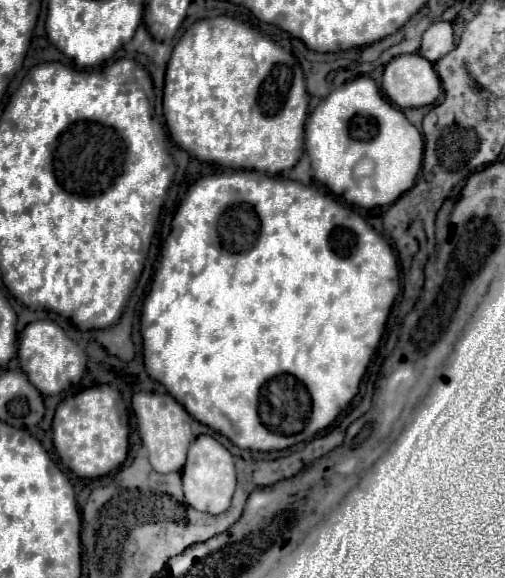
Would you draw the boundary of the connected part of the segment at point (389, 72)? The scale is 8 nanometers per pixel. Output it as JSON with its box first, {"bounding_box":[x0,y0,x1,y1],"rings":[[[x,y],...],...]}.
{"bounding_box":[382,53,440,109],"rings":[[[418,53],[394,57],[382,75],[384,95],[400,109],[432,105],[440,93],[440,77],[434,65]]]}

